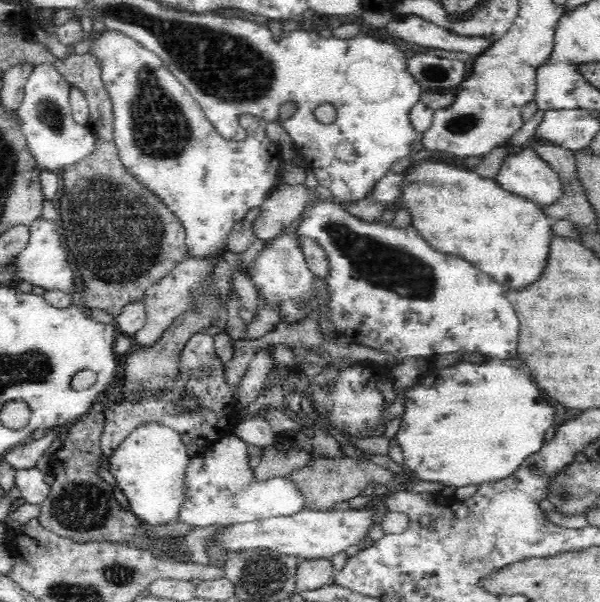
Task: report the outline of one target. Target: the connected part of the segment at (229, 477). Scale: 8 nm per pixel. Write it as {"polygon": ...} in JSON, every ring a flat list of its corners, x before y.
{"polygon":[[234,433,227,434,220,441,202,449,202,453,190,459,190,465,186,469,186,493,184,503,178,513,178,520,192,527,208,527,208,525,220,525,226,527,228,524,248,523,259,519,272,517,286,517,296,515,304,510,304,498,302,492,296,487,294,481,288,476,272,477,260,481,254,477,254,472,248,466,249,455,246,450,248,444]]}

